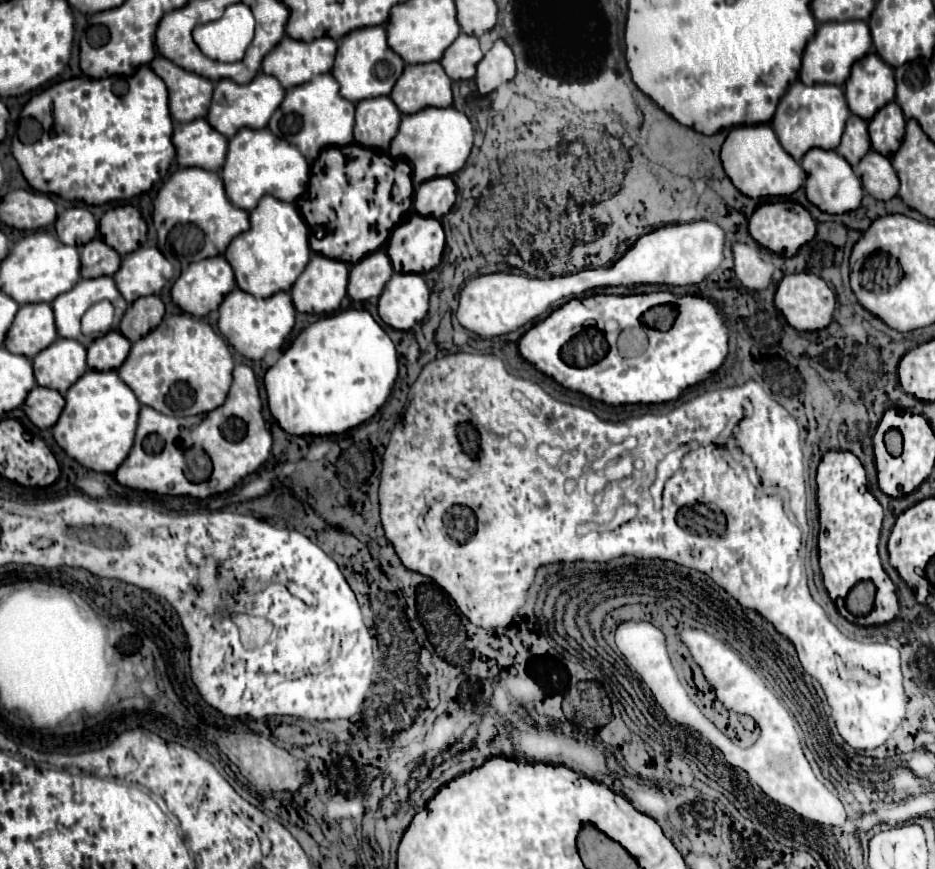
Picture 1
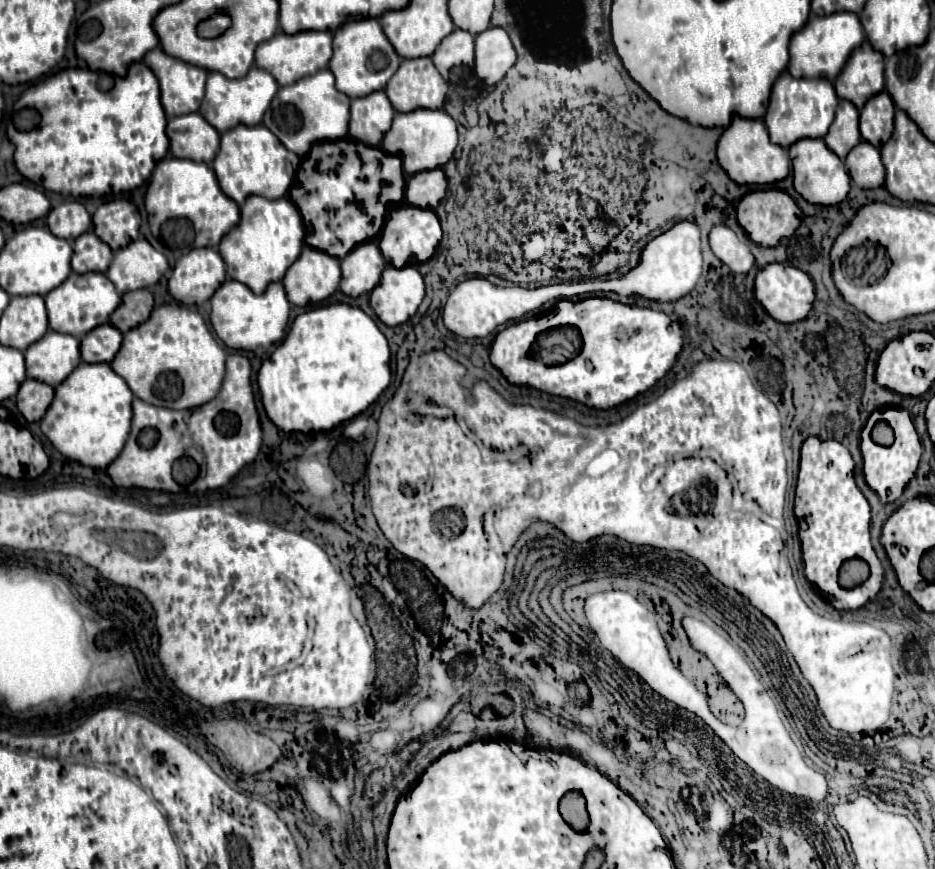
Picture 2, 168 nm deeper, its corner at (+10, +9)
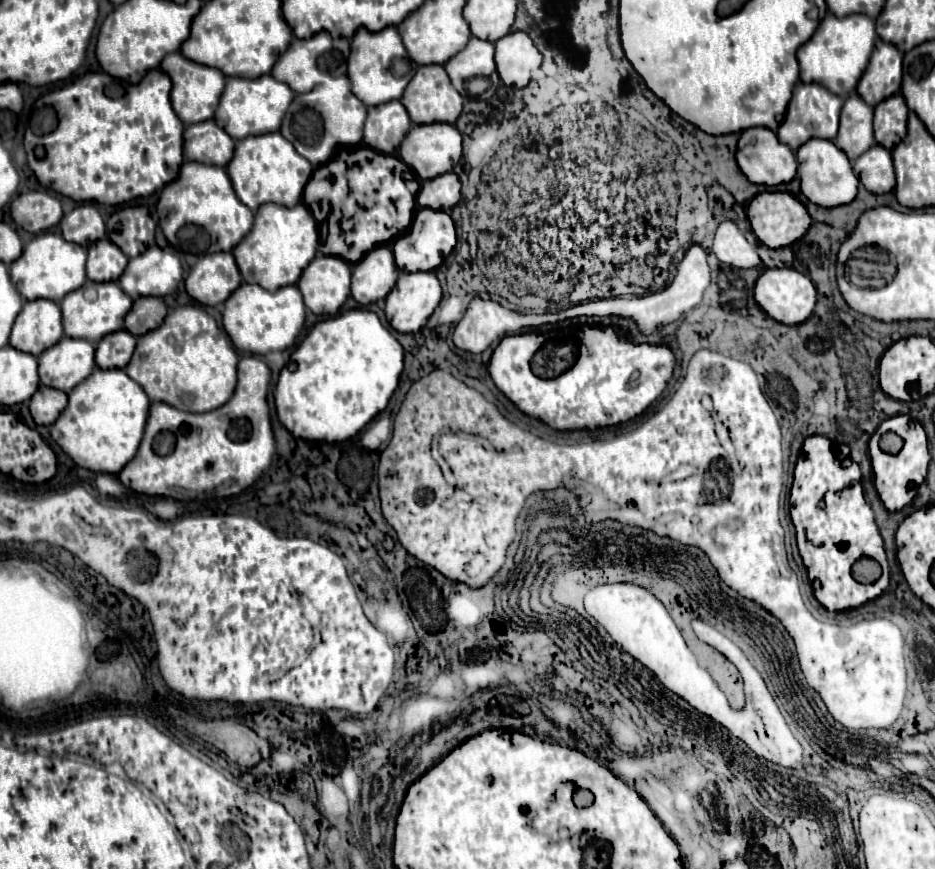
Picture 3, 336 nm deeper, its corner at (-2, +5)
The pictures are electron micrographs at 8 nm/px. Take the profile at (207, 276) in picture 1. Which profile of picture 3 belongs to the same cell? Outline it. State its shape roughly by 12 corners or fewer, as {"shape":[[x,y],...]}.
{"shape":[[231,252],[203,256],[185,290],[205,306],[227,300],[241,284]]}

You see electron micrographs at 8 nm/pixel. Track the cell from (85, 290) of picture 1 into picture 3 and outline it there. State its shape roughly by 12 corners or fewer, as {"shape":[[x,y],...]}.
{"shape":[[87,280],[61,302],[63,330],[97,344],[133,300]]}

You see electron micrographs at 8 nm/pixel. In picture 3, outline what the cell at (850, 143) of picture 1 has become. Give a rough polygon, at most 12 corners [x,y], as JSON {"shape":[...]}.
{"shape":[[851,94],[833,140],[853,162],[875,144],[873,108]]}

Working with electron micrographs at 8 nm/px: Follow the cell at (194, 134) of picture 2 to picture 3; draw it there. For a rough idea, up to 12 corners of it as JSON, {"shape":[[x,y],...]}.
{"shape":[[215,120],[185,126],[185,158],[227,166],[233,138]]}

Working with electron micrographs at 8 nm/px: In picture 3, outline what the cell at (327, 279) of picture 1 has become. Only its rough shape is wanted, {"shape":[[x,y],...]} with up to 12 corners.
{"shape":[[317,254],[303,270],[305,306],[333,316],[349,296],[351,266]]}

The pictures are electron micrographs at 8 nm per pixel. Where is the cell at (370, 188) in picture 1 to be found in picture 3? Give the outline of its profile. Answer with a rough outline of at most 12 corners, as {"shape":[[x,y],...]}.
{"shape":[[345,148],[303,192],[321,252],[359,262],[407,230],[419,178]]}

